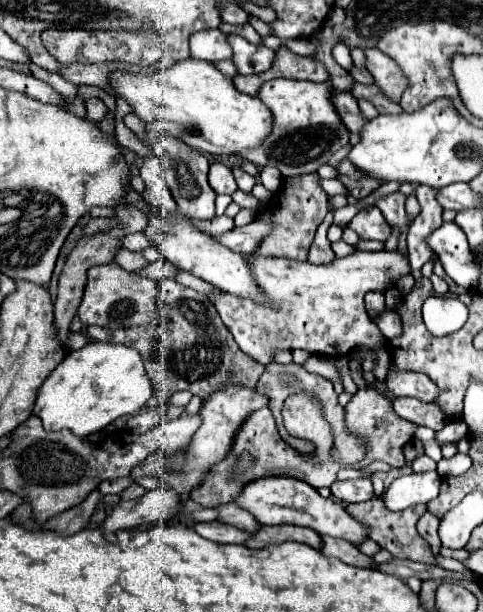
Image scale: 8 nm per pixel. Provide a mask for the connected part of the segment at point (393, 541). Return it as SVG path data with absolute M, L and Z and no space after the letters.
M374 497L370 501L362 503L352 503L346 507L346 511L358 519L360 523L370 527L370 539L374 539L382 549L390 551L394 559L412 559L412 561L422 561L422 563L434 563L434 555L430 551L430 545L418 535L416 523L418 519L426 513L426 505L412 505L402 511L390 511L380 497Z

